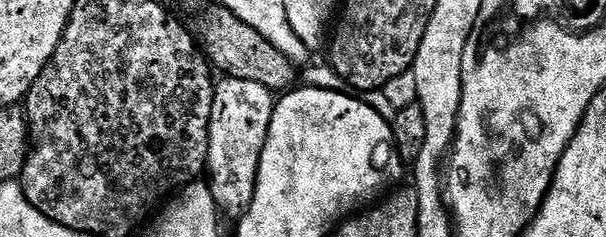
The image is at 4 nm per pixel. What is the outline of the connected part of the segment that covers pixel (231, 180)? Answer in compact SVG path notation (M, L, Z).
M232 78L222 79L213 93L213 109L209 119L209 162L207 183L213 192L218 209L230 212L233 218L251 206L259 158L267 142L267 130L271 126L275 96L267 86Z

